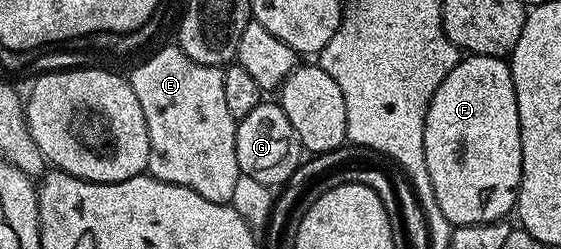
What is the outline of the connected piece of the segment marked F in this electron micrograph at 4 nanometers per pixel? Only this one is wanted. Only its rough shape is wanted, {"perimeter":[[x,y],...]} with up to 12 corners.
{"perimeter":[[466,54],[435,89],[423,153],[458,227],[521,184],[511,69]]}

